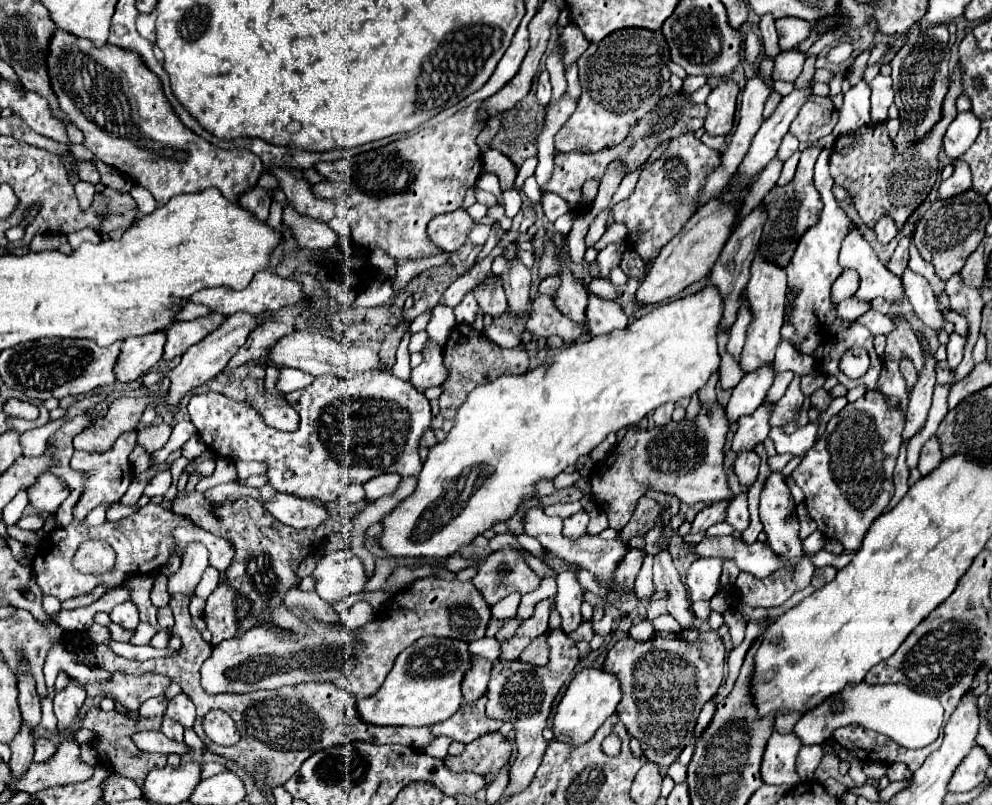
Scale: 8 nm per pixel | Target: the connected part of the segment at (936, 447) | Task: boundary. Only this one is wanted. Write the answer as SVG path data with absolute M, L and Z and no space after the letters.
M931 436L931 438L925 442L925 446L921 448L917 468L919 468L919 472L925 476L925 474L929 474L933 468L937 468L941 460L943 460L943 456L941 456L941 444L937 444L937 436Z

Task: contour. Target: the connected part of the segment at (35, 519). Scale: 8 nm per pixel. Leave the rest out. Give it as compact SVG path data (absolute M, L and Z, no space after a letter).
M23 516L21 520L17 520L17 526L23 530L39 530L39 526L43 528L45 520L41 516Z

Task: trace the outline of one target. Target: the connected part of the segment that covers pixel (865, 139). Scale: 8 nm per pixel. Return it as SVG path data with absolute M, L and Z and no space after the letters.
M955 68L949 92L943 102L941 122L931 130L927 138L923 138L919 144L909 148L909 152L905 152L899 158L893 152L893 144L889 140L885 124L867 124L865 128L853 132L853 136L837 138L829 164L831 176L835 184L845 188L853 196L855 210L859 212L859 216L869 228L875 226L875 222L883 212L893 214L897 228L901 228L903 222L909 218L909 214L927 198L927 194L931 192L937 180L937 172L939 172L937 154L939 154L941 138L957 114L955 100L959 94L961 94L961 78L959 78L959 68Z

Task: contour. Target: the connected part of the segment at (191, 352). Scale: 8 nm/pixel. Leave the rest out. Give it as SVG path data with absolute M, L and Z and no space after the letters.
M237 312L237 314L231 314L225 318L225 324L221 324L215 332L211 332L207 338L203 338L199 344L195 344L193 348L189 348L183 356L181 356L181 364L177 368L173 368L169 372L169 378L171 378L171 390L169 390L169 396L167 396L167 404L171 406L171 410L177 410L177 404L179 400L191 392L195 386L211 380L213 376L217 376L219 372L223 372L223 368L227 366L227 362L237 354L237 350L245 344L249 332L253 328L257 328L261 324L261 314L259 316L253 316L253 314L247 314L247 312Z

